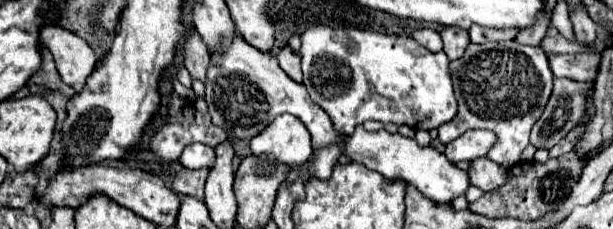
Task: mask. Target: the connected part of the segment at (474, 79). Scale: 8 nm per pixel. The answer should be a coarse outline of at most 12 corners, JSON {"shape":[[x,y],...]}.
{"shape":[[469,44],[449,68],[449,144],[493,130],[487,156],[519,162],[553,90],[539,46]]}

